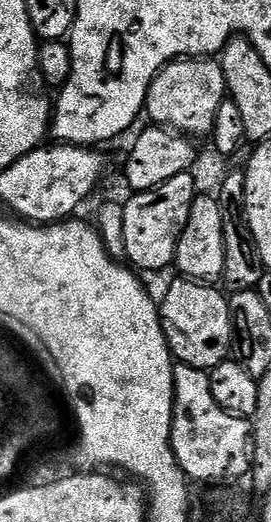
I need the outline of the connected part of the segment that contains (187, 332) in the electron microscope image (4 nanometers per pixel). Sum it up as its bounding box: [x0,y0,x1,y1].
[160,279,234,371]

